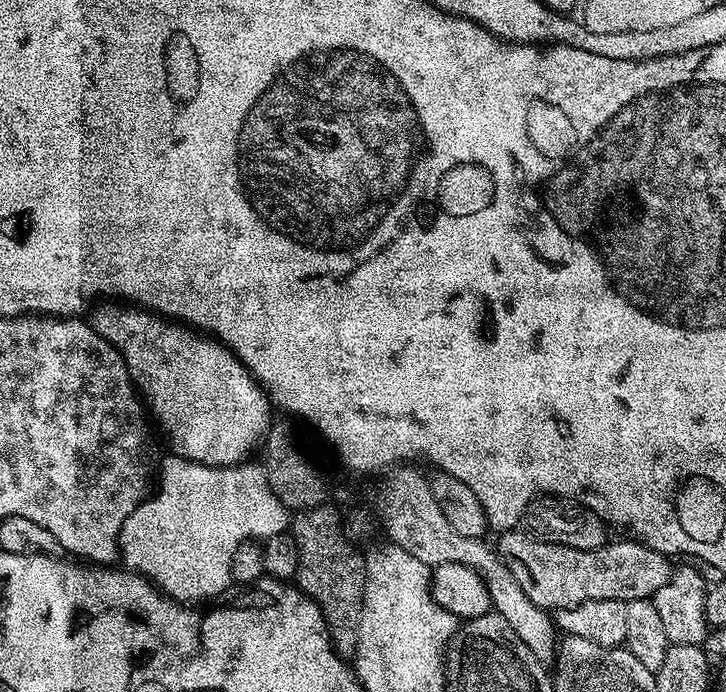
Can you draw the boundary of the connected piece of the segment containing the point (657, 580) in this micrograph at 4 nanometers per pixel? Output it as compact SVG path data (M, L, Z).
M516 530L501 531L504 533L498 540L500 558L508 564L510 573L530 602L545 610L571 610L591 600L651 600L658 590L662 590L662 586L666 586L674 571L673 561L669 557L631 538L620 538L624 540L616 540L613 544L612 541L606 542L594 550L574 550L570 546L542 542L527 530L512 531Z

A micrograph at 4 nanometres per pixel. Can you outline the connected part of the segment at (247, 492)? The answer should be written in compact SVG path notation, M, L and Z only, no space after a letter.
M168 454L168 457L165 458L164 461L159 461L158 464L158 483L155 485L154 491L149 495L148 499L144 500L142 503L137 506L134 510L134 514L130 514L130 518L126 518L126 522L122 526L122 530L120 531L120 551L118 553L118 560L121 565L127 571L136 573L137 576L144 576L146 579L152 581L153 584L156 585L157 588L160 589L161 592L164 593L165 596L172 597L173 600L185 605L185 606L196 606L199 605L199 600L212 600L215 601L217 598L215 596L220 596L223 594L227 588L230 588L232 584L232 563L234 562L234 554L240 549L243 544L249 542L263 542L265 540L269 540L271 536L277 536L278 534L282 534L283 532L288 532L290 528L290 509L283 504L278 498L278 494L274 494L274 490L270 486L270 482L268 481L268 473L263 465L263 463L256 462L256 464L252 464L253 462L245 462L243 464L232 464L229 468L211 468L210 466L206 466L205 464L199 464L198 462L194 462L193 460L187 460L186 458L182 458L181 456L177 456L175 454Z

